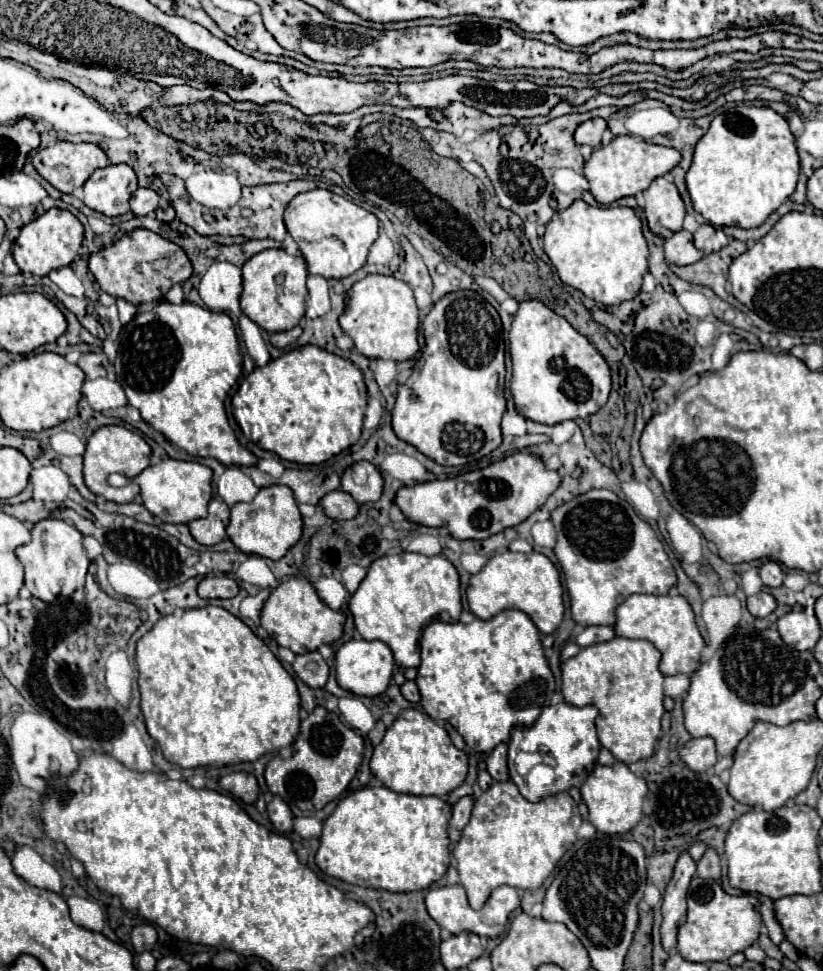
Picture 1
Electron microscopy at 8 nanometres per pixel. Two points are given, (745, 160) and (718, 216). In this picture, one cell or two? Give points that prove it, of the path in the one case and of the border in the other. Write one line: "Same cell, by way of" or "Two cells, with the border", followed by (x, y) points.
Same cell, by way of (741, 197)

